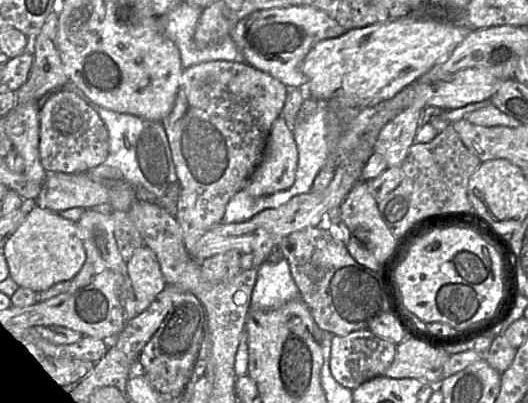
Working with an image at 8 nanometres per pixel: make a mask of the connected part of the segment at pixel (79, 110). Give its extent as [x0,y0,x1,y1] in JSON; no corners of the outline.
[38,88,109,173]

